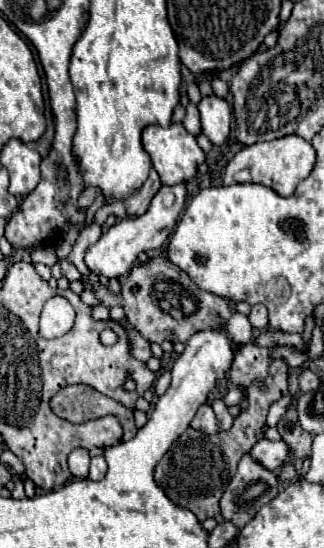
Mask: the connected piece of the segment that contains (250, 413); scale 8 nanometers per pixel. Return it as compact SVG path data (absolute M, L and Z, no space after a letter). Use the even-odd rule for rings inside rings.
M276 359L270 365L268 379L264 381L264 385L254 383L248 387L250 405L244 413L236 417L234 425L228 431L220 431L218 435L204 435L202 431L196 431L190 427L184 435L180 435L180 439L162 457L162 461L156 465L156 471L154 471L154 479L168 495L168 499L174 501L178 507L186 507L194 511L200 523L208 517L218 515L220 513L218 501L226 485L230 483L240 457L248 453L250 447L264 437L262 427L266 423L268 409L286 393L288 393L288 363L284 359Z

